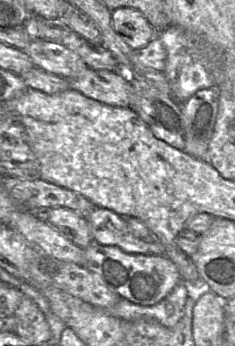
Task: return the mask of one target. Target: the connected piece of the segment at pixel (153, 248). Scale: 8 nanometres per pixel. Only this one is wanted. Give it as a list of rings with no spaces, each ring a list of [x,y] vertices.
[[[96,207],[85,219],[90,227],[93,241],[102,245],[117,246],[124,252],[132,254],[164,255],[163,246],[157,237],[154,241],[145,241],[136,237],[130,230],[124,217],[109,209]]]

